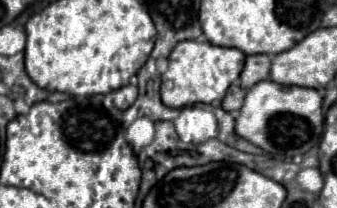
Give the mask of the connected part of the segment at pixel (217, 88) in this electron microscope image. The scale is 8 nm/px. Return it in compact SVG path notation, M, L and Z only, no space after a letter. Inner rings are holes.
M184 40L168 56L168 68L162 74L162 102L168 108L182 108L194 104L212 104L222 100L228 86L238 80L244 64L244 52L236 48L222 48L210 42Z

